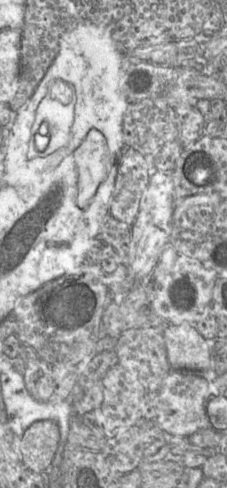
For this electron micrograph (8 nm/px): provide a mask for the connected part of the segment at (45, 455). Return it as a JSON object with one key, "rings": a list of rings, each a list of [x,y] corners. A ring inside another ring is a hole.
{"rings":[[[53,420],[32,423],[20,439],[19,456],[23,465],[33,472],[51,468],[60,442],[60,430]]]}

